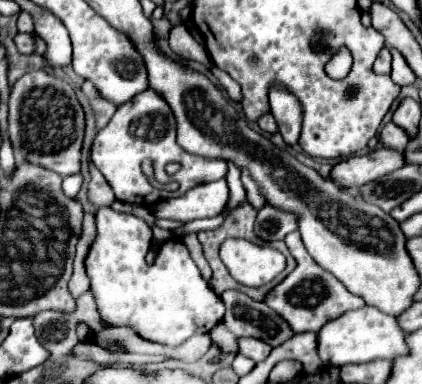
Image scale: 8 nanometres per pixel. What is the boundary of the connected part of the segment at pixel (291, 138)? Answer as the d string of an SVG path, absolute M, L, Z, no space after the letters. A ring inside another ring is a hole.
M272 88L268 92L268 98L270 98L270 112L278 124L278 132L282 134L286 144L294 146L300 134L300 106L296 104L296 98L280 88Z

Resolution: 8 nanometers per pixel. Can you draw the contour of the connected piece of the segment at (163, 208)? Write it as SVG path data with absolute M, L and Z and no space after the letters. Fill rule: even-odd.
M216 180L208 184L200 184L188 190L180 198L162 200L150 206L154 218L170 218L178 222L190 222L198 218L214 218L218 216L228 202L228 186L226 180Z

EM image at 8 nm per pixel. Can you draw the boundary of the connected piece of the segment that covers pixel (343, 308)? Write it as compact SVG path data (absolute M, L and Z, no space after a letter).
M292 232L286 236L284 240L288 240L288 249L298 266L294 272L290 272L278 286L274 286L266 298L264 304L268 304L276 314L280 314L288 326L292 328L294 334L298 332L318 332L322 328L324 322L348 312L348 310L358 310L362 308L366 302L360 296L350 294L342 282L338 282L330 272L324 272L318 264L314 264L312 256L306 252L300 234Z

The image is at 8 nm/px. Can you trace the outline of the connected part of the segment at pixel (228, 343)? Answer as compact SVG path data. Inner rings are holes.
M218 324L212 332L210 332L210 338L214 344L220 346L222 352L236 352L236 336L232 336L224 324Z

